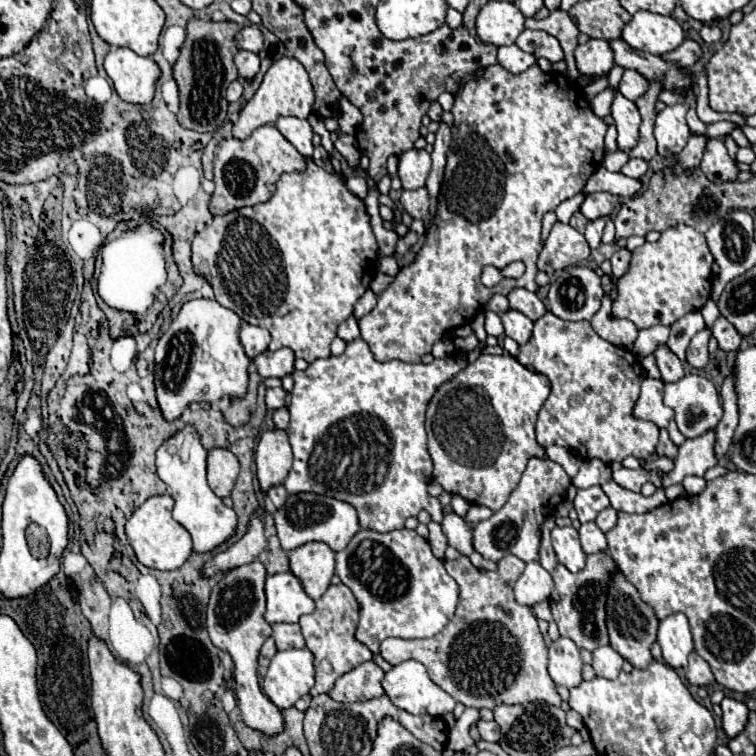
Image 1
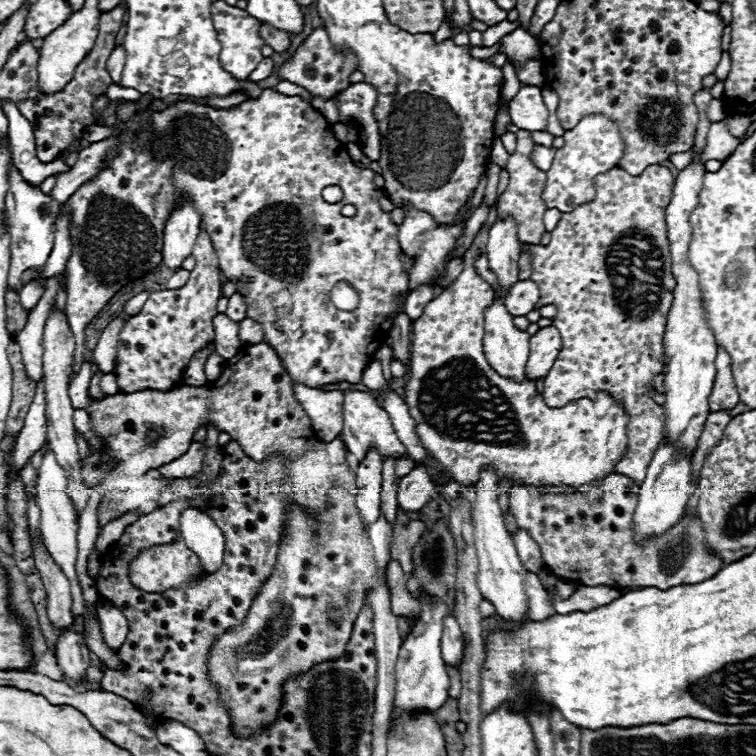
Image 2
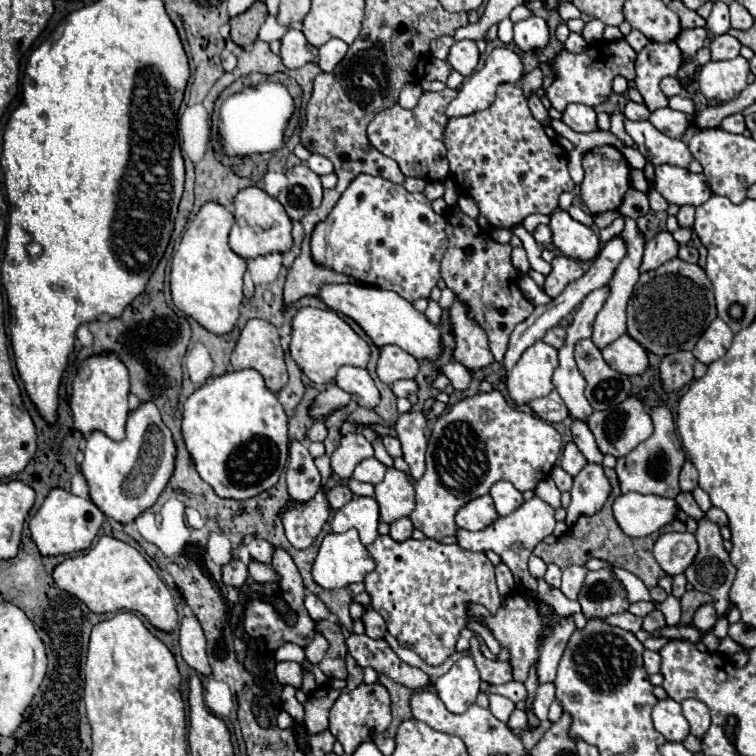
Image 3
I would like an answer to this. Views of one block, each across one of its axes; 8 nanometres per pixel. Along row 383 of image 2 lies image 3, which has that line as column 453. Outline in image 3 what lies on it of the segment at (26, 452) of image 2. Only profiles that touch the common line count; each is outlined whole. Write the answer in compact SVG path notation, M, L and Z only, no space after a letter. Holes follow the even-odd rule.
M440 36L440 38L436 38L432 42L432 46L430 46L432 56L438 58L438 60L446 60L448 58L448 50L450 50L452 44L454 44L454 38L452 36Z

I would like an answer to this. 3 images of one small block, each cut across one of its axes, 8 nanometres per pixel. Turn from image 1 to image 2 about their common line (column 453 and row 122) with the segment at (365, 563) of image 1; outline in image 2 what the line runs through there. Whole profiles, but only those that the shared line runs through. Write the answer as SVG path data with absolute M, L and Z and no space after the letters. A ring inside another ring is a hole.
M604 114L584 116L572 130L564 132L564 146L556 150L554 162L546 172L546 186L542 190L542 200L548 208L556 208L562 214L574 212L578 206L592 202L596 186L594 178L612 168L618 168L624 156L624 140L620 136L618 124Z

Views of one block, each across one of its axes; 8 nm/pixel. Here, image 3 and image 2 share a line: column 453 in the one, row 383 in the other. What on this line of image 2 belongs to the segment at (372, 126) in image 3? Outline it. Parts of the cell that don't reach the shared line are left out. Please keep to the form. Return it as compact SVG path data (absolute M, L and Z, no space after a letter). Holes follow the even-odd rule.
M98 370L94 376L92 376L92 380L90 380L90 388L88 388L88 394L90 394L90 398L94 398L94 400L104 400L106 398L106 394L102 394L102 390L100 390L100 378L102 378L104 374Z

